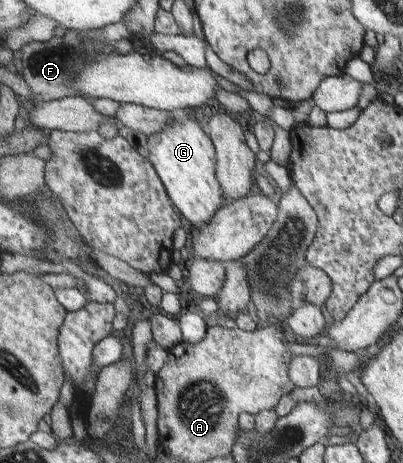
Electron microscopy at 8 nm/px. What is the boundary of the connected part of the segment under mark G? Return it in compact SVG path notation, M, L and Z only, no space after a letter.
M185 111L173 115L175 120L168 129L148 137L148 158L157 168L177 210L198 230L210 223L228 200L218 180L214 141L198 126L199 116Z

